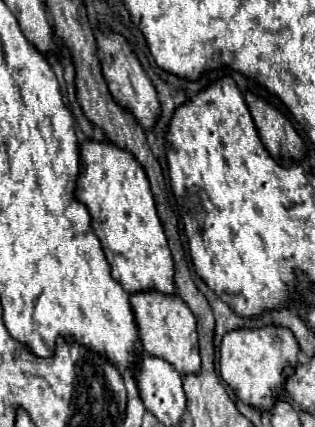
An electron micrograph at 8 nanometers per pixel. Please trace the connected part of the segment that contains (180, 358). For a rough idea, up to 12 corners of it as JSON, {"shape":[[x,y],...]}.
{"shape":[[132,294],[144,352],[200,374],[196,318],[178,296]]}

